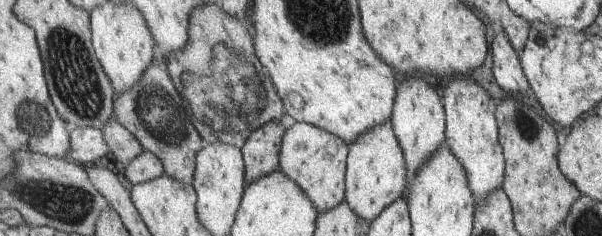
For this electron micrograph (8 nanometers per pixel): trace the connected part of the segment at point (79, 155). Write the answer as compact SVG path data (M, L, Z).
M70 127L72 144L68 159L72 162L90 166L110 153L109 144L105 141L102 130L94 127Z

